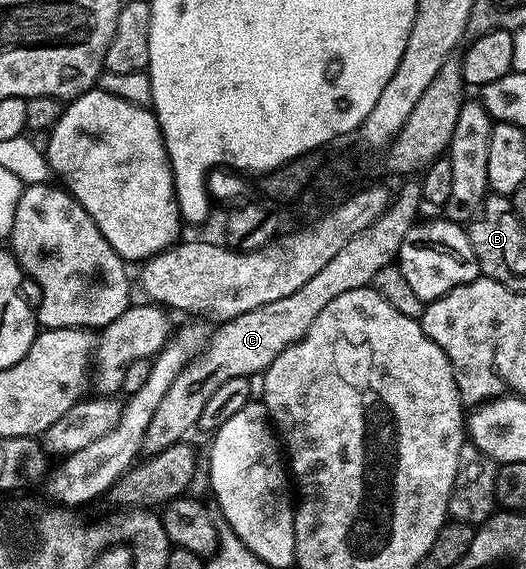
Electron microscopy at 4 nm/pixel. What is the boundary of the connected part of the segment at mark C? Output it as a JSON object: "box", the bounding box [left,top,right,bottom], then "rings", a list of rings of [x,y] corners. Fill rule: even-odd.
{"box":[143,178,422,457],"rings":[[[408,178],[404,185],[389,199],[388,209],[385,210],[362,234],[354,234],[310,282],[302,282],[294,294],[286,294],[286,298],[278,298],[269,304],[258,306],[232,320],[223,321],[220,329],[213,331],[208,337],[207,347],[196,356],[174,379],[170,390],[163,395],[150,426],[145,430],[143,455],[145,457],[158,454],[166,450],[171,444],[181,443],[191,428],[195,429],[200,422],[200,415],[210,402],[214,390],[222,386],[222,382],[230,382],[230,378],[252,378],[262,374],[294,342],[298,342],[314,326],[314,318],[334,302],[346,290],[358,290],[371,285],[374,274],[382,270],[382,266],[393,263],[400,255],[402,238],[410,234],[413,224],[417,223],[421,215],[422,197],[420,194],[420,181]]]}

